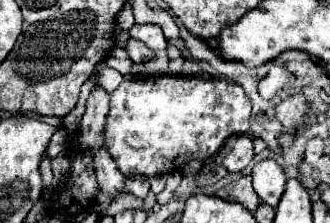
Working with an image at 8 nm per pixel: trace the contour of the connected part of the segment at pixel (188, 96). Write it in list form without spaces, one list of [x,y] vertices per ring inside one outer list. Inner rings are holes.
[[[126,77],[122,85],[110,95],[110,115],[106,121],[106,147],[114,157],[116,167],[122,173],[132,173],[132,177],[154,177],[172,173],[190,159],[206,161],[224,145],[230,135],[248,133],[250,119],[250,99],[246,103],[246,93],[240,85],[222,79],[204,81],[200,77],[146,77],[132,79]]]

